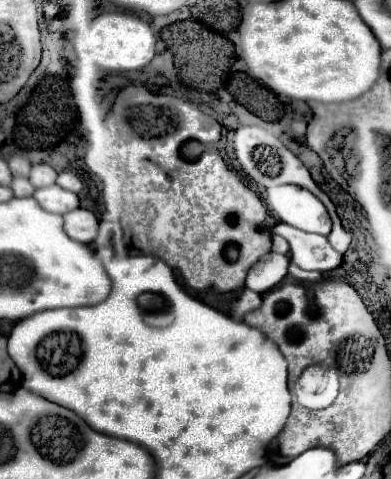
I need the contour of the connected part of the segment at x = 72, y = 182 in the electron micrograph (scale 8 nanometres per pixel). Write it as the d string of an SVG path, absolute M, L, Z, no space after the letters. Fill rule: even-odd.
M63 171L63 173L59 173L59 177L57 177L57 185L63 187L63 189L67 189L67 191L73 191L73 193L79 193L79 191L83 189L83 183L81 183L79 177L77 177L75 173L71 173L71 171Z

